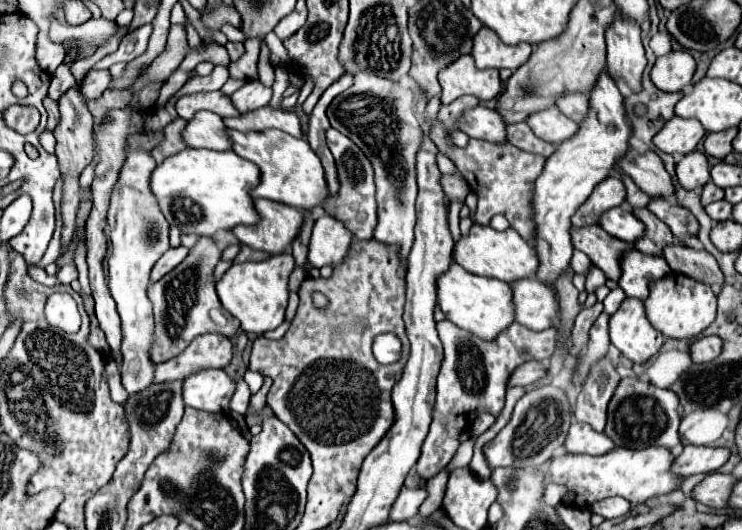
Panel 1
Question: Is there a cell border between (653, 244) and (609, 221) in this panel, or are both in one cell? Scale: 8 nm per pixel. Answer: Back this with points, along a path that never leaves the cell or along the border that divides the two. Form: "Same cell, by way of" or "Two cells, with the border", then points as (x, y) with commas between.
Two cells, with the border (631, 208), (632, 213), (634, 213), (634, 215), (645, 225), (644, 234), (632, 245)

